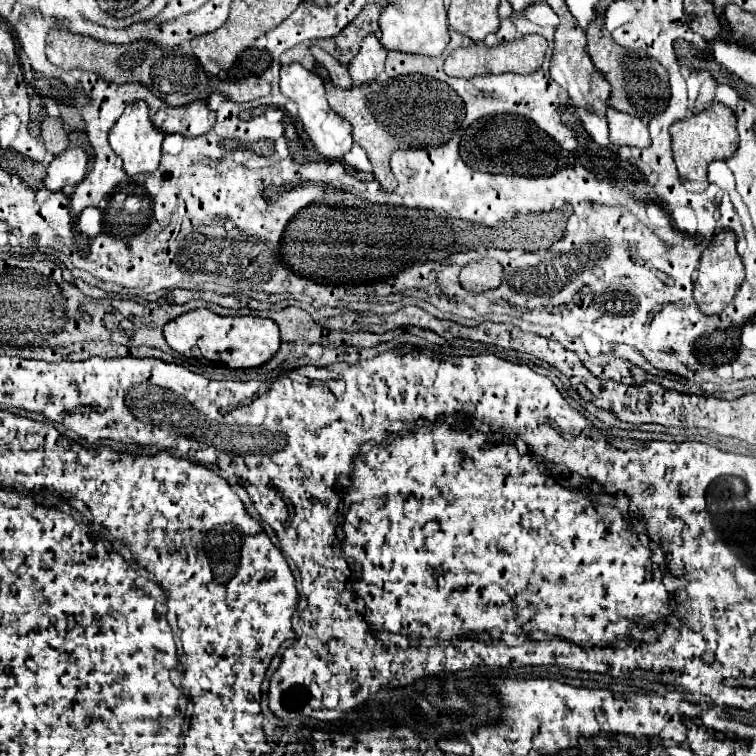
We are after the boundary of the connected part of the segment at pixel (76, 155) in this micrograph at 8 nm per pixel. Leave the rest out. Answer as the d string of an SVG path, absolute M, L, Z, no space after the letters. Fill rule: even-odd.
M70 147L56 155L48 167L44 187L48 191L60 191L64 185L78 185L86 177L88 157L80 147Z

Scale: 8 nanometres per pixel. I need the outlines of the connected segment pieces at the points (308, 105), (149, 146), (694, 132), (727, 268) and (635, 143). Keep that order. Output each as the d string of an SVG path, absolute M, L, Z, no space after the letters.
M300 63L284 65L280 69L280 91L298 105L298 117L300 117L308 137L312 139L316 151L324 159L342 161L344 155L348 153L348 149L352 149L352 143L354 143L352 141L352 125L330 109L330 105L326 101L326 91L324 91L322 79L316 73L304 69Z
M136 101L126 107L124 115L116 121L116 125L110 131L110 147L114 153L124 161L124 171L128 177L140 175L140 173L152 173L160 165L160 145L162 145L164 133L158 131L150 121L150 111L144 101Z
M714 103L712 107L696 113L684 121L676 121L670 127L672 133L672 151L674 161L680 171L680 179L688 191L704 191L708 187L706 169L708 163L716 159L728 159L738 149L738 131L736 131L736 115L722 103Z
M722 231L712 239L708 249L702 253L698 279L694 281L694 301L698 303L704 315L716 315L734 299L734 293L742 285L742 281L744 265L736 251L736 235L732 231Z
M608 109L606 111L606 119L608 119L608 127L610 127L610 143L622 147L648 147L650 145L650 135L648 135L648 127L632 115L620 113L616 109Z

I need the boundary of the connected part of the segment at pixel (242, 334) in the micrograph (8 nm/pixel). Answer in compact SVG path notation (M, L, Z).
M196 309L166 323L164 337L172 349L186 357L198 357L202 363L224 365L230 369L250 369L268 363L280 349L278 325L262 317L220 317L210 309Z

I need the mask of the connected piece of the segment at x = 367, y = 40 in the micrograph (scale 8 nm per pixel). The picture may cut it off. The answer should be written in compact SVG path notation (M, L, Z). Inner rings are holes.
M376 35L364 37L358 55L348 63L348 71L350 71L354 85L364 85L376 79L384 71L386 55L388 51L380 45Z

